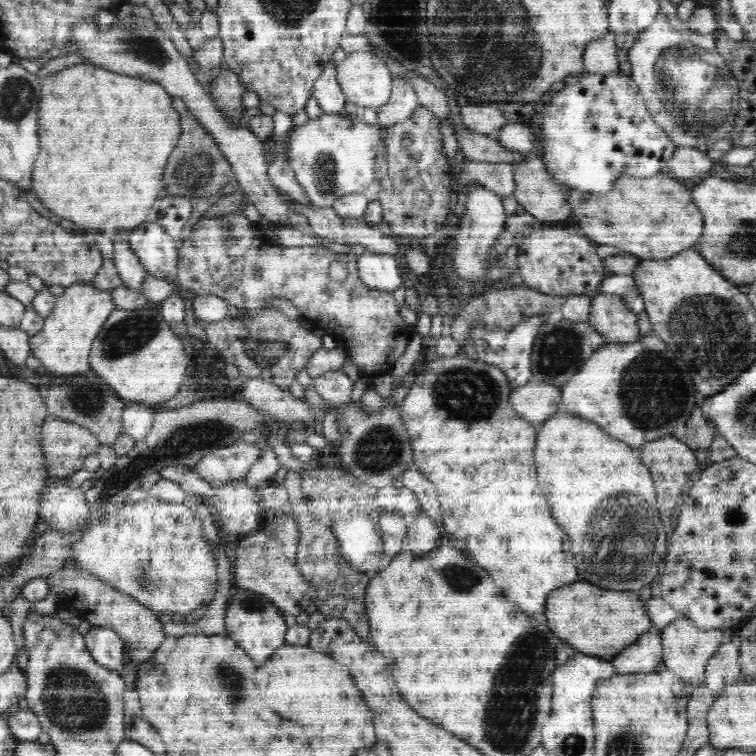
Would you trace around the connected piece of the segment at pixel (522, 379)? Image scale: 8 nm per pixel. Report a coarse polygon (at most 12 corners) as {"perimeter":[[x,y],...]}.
{"perimeter":[[537,315],[510,330],[474,324],[478,359],[497,366],[510,387],[533,378]]}

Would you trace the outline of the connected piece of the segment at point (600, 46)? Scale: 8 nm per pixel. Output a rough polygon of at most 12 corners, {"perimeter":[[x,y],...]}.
{"perimeter":[[615,33],[590,42],[584,73],[619,72]]}

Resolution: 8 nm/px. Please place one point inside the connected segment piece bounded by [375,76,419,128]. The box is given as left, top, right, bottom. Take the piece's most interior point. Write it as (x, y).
(403, 101)

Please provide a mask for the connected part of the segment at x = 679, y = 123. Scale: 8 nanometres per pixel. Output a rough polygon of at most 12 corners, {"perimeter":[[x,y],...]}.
{"perimeter":[[668,16],[627,50],[647,109],[677,147],[733,129],[723,58]]}

